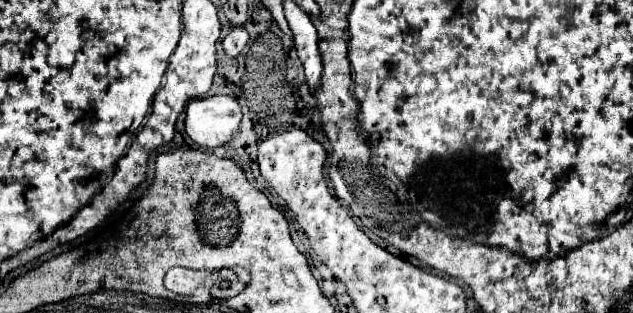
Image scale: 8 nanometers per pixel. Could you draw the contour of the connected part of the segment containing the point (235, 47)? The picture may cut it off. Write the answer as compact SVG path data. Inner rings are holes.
M234 26L230 30L230 34L222 40L222 48L228 56L238 56L242 52L242 48L246 46L246 42L248 42L248 32L244 28Z

